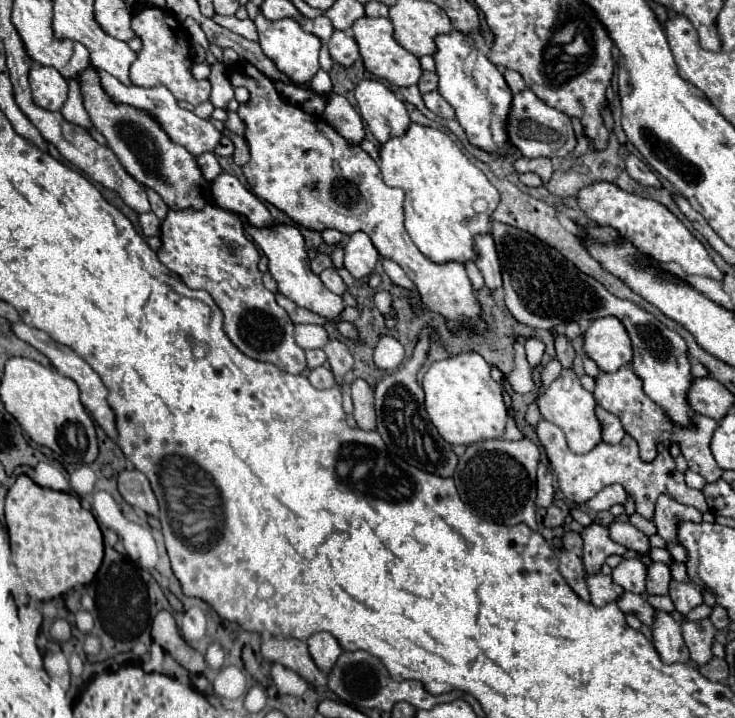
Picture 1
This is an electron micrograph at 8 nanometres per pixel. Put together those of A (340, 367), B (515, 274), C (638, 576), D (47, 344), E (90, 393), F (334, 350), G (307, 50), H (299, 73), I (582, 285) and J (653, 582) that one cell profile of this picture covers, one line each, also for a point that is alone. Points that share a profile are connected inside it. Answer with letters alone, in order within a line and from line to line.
A F
B I
C
D E
G H
J

